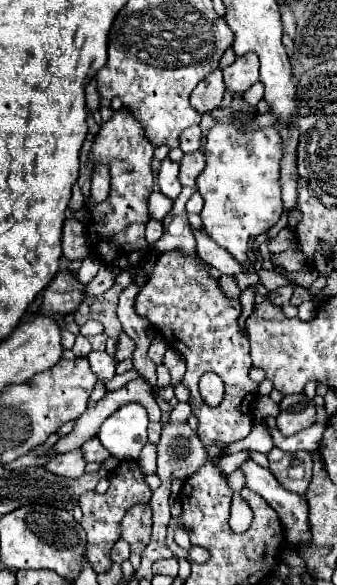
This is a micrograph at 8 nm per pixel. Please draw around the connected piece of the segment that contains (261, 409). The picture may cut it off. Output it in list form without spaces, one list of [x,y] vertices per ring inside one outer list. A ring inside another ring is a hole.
[[[259,395],[252,405],[254,419],[262,420],[267,416],[276,418],[279,414],[279,404],[275,403],[269,396]]]

